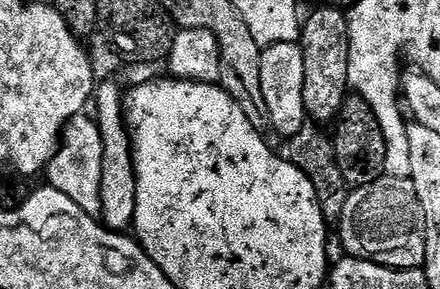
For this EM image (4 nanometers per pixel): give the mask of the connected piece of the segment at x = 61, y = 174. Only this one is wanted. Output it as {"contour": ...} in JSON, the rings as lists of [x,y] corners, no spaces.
{"contour":[[[87,112],[79,113],[65,123],[60,132],[60,144],[50,159],[46,170],[47,184],[53,189],[62,191],[62,195],[74,199],[82,211],[91,217],[100,217],[102,203],[102,131],[95,116]]]}

